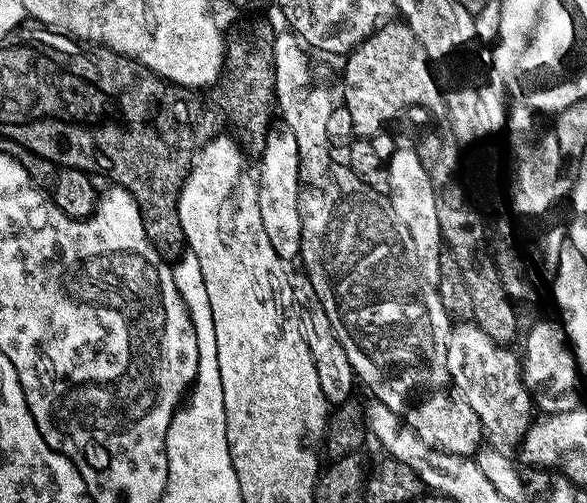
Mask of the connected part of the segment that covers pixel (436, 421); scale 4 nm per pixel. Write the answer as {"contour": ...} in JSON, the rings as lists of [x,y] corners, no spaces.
{"contour":[[[280,32],[273,43],[273,63],[275,64],[275,104],[277,113],[284,122],[287,123],[289,130],[293,131],[294,138],[297,139],[297,146],[300,152],[300,179],[302,189],[300,191],[300,215],[301,215],[301,245],[299,257],[303,261],[302,268],[313,283],[313,291],[317,291],[317,299],[329,319],[331,329],[335,332],[336,339],[345,347],[345,355],[349,355],[349,363],[353,367],[356,378],[371,392],[370,396],[376,401],[385,403],[389,411],[393,411],[401,418],[405,424],[414,431],[421,440],[432,445],[434,449],[440,449],[446,453],[457,453],[460,455],[474,454],[474,449],[482,441],[485,441],[483,425],[477,419],[473,407],[465,403],[463,398],[452,389],[451,376],[447,370],[447,336],[451,333],[453,324],[452,318],[448,316],[445,307],[442,306],[439,298],[439,290],[436,282],[421,267],[421,259],[417,255],[417,243],[413,243],[413,235],[409,235],[409,227],[405,227],[405,219],[397,215],[397,207],[394,200],[385,194],[379,194],[373,191],[372,187],[367,187],[365,183],[358,178],[350,167],[338,165],[331,158],[329,151],[329,115],[337,107],[336,102],[331,102],[331,93],[323,85],[315,82],[315,77],[311,74],[311,61],[307,58],[308,50],[304,42],[300,40],[294,32]]]}

